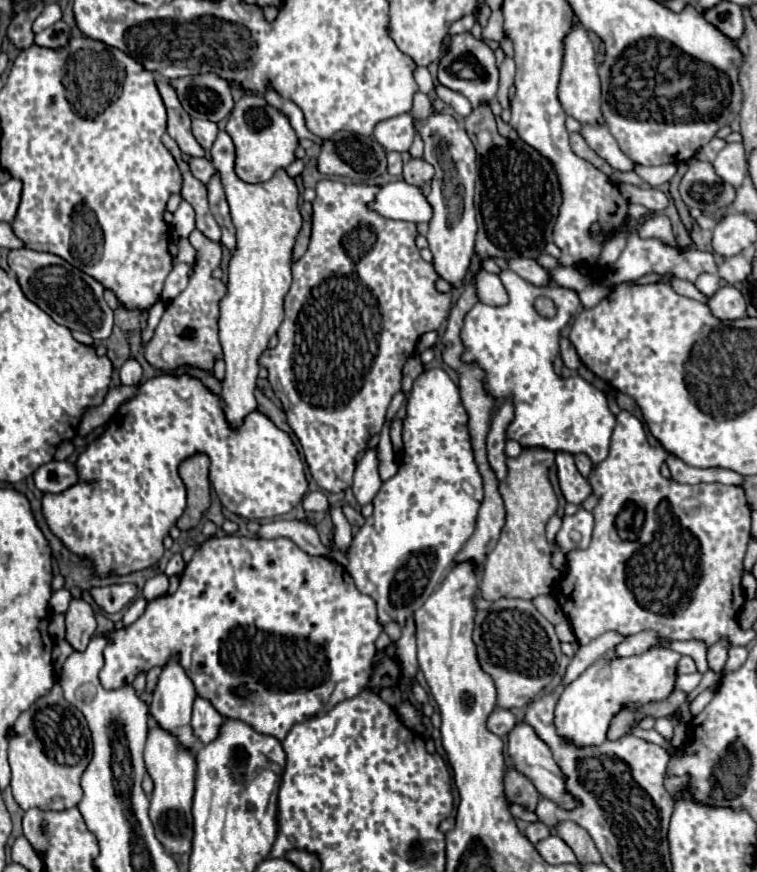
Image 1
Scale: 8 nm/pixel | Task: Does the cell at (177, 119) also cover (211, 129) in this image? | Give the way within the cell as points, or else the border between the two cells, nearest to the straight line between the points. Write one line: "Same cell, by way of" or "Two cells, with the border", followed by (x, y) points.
Two cells, with the border (191, 119), (192, 133), (194, 134), (196, 141), (198, 141), (198, 143), (205, 149), (205, 152), (207, 154)

